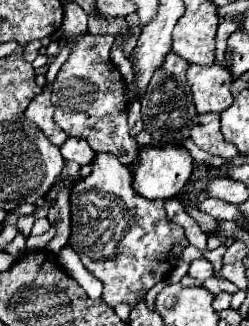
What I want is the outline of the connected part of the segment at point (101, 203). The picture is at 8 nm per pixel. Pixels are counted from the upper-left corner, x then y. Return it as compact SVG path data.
M96 152L92 160L92 172L80 180L70 190L70 240L68 246L78 252L82 264L86 270L90 270L102 284L102 300L108 306L116 306L120 302L134 304L136 300L144 298L144 294L166 274L170 274L176 268L176 262L180 258L180 250L188 246L188 240L184 236L182 226L170 222L164 212L162 200L146 200L138 194L134 194L132 188L132 174L126 166L122 166L116 156L110 152Z

